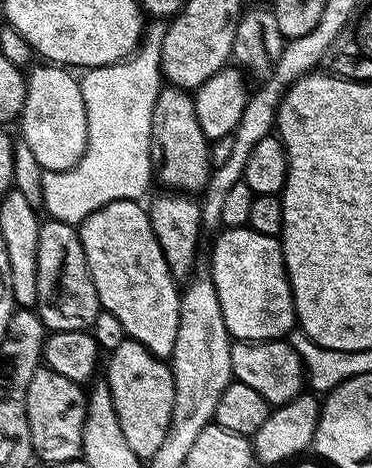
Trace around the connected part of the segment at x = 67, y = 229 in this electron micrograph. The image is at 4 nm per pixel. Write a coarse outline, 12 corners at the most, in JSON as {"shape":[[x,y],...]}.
{"shape":[[39,227],[35,308],[46,330],[92,330],[103,311],[80,232]]}

